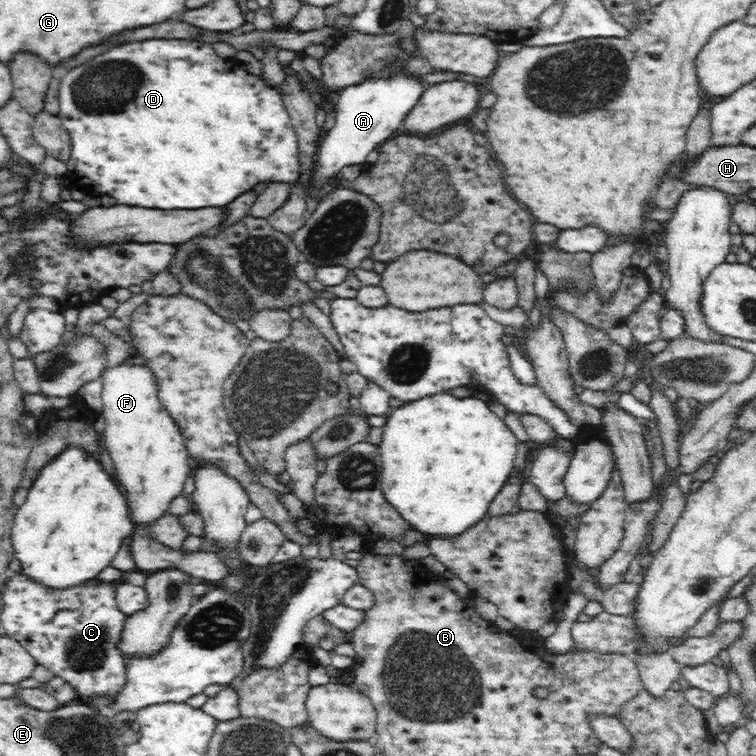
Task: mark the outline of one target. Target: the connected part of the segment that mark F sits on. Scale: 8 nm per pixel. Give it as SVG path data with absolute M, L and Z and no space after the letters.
M123 362L115 367L107 367L100 378L103 382L102 402L104 403L100 414L106 419L104 444L114 461L117 480L124 492L130 518L140 526L138 528L142 533L147 534L149 528L157 523L158 519L168 514L172 500L178 496L184 497L182 494L184 483L193 471L190 454L178 425L168 415L158 398L156 383L154 377L150 375L150 370L144 365Z

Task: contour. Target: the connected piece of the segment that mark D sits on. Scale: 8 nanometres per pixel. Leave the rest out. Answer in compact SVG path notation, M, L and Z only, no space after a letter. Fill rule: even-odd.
M144 40L132 42L118 48L112 48L88 64L71 68L60 81L59 112L56 114L62 126L69 132L71 140L71 155L65 162L67 175L86 192L106 194L116 198L120 204L128 206L144 206L144 208L204 208L204 206L226 206L236 196L244 194L257 184L283 183L297 186L301 175L299 159L299 144L291 123L289 112L286 110L282 93L276 87L267 86L261 76L254 76L242 70L232 68L230 62L220 58L212 46L194 40Z

